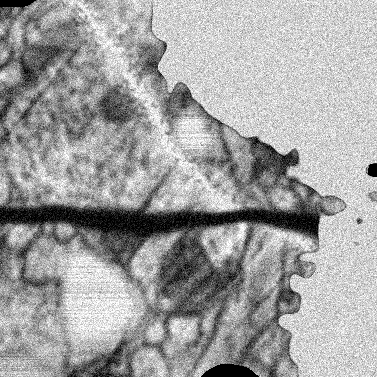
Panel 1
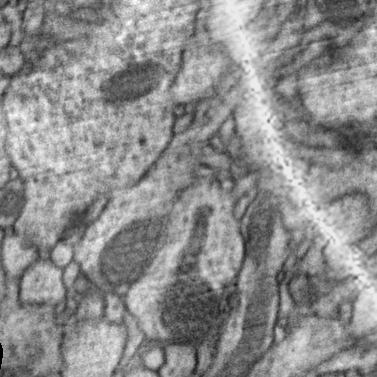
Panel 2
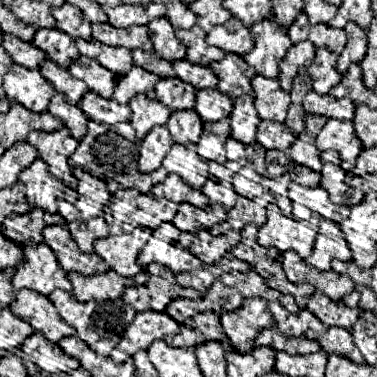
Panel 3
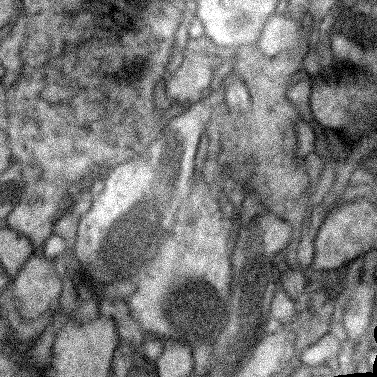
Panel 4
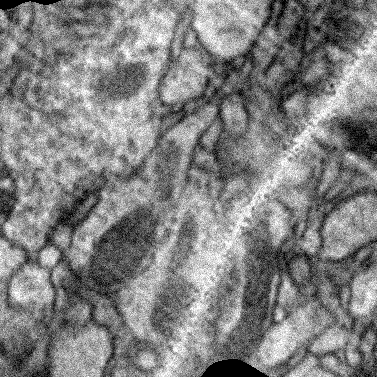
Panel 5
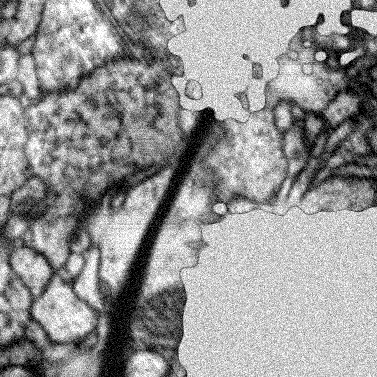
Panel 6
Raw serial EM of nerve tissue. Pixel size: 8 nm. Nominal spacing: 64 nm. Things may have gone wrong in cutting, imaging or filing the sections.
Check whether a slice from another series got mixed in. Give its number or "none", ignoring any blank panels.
3

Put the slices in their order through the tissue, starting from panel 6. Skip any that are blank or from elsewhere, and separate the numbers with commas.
6, 4, 5, 2, 1

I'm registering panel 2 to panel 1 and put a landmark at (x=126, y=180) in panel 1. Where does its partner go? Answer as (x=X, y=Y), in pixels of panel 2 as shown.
(x=124, y=155)

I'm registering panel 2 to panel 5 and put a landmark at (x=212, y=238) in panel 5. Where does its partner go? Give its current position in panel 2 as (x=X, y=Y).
(x=220, y=237)

